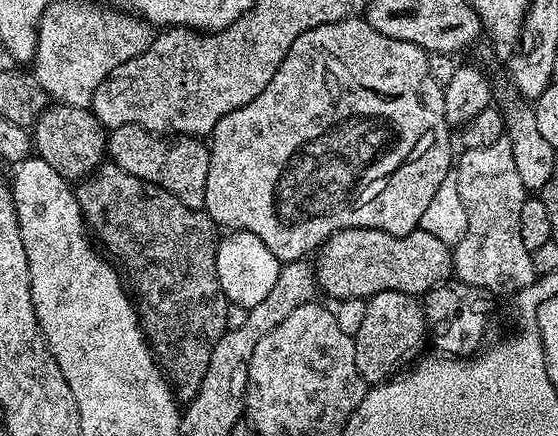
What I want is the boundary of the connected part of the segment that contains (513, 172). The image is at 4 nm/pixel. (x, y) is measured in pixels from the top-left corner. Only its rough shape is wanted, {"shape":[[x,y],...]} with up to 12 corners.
{"shape":[[507,137],[455,163],[455,277],[514,296],[538,276]]}

